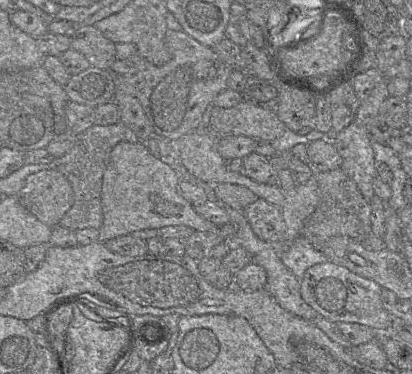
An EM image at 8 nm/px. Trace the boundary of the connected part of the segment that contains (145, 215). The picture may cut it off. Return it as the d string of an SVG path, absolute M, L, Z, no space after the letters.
M119 142L112 149L103 175L103 223L99 229L98 241L104 243L119 236L131 235L138 230L175 225L188 226L194 231L215 230L218 226L199 215L194 206L181 196L180 180L175 166L155 157L144 142Z

